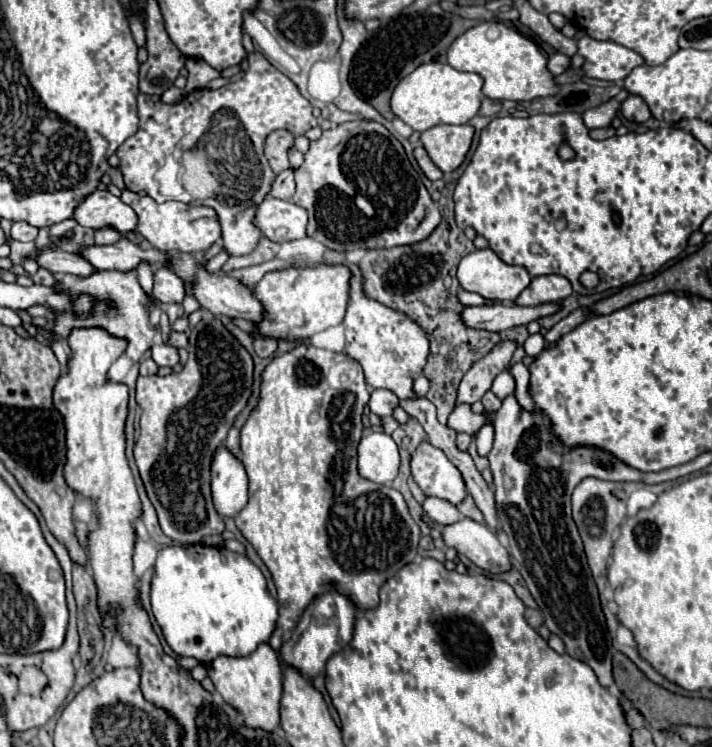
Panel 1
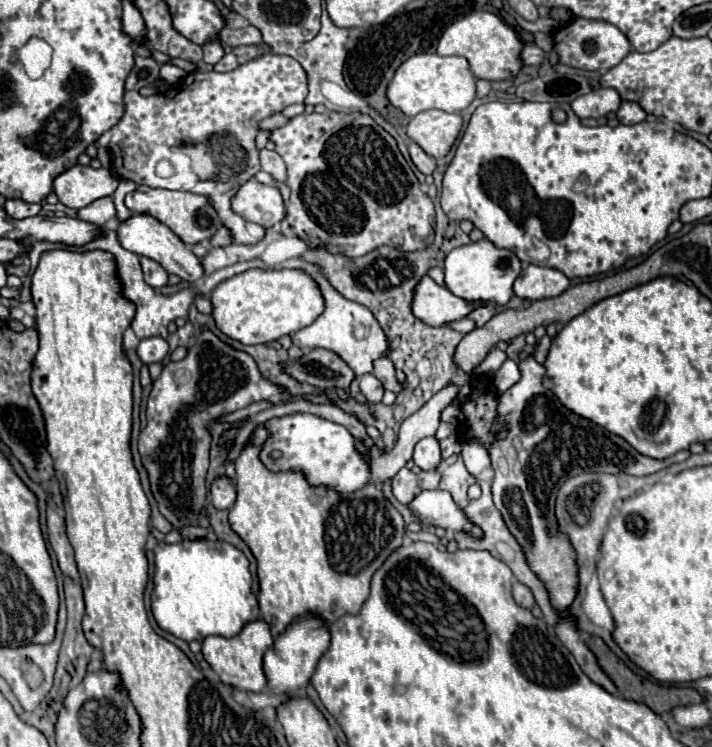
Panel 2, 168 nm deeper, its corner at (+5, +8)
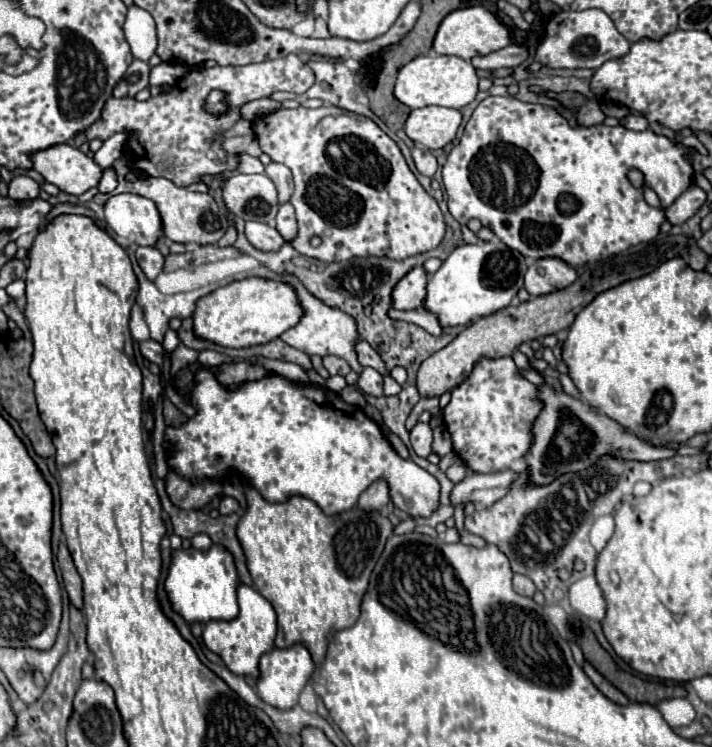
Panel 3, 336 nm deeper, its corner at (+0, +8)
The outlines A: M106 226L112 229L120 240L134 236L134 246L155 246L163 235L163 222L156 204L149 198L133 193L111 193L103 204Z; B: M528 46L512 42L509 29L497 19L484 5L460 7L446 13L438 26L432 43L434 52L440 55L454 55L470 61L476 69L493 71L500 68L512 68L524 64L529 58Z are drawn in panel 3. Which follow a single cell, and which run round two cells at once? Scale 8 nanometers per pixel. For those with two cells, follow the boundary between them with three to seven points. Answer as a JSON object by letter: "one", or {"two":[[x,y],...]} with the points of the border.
{"A":"one","B":{"two":[[511,43],[488,53],[474,55],[470,60]]}}

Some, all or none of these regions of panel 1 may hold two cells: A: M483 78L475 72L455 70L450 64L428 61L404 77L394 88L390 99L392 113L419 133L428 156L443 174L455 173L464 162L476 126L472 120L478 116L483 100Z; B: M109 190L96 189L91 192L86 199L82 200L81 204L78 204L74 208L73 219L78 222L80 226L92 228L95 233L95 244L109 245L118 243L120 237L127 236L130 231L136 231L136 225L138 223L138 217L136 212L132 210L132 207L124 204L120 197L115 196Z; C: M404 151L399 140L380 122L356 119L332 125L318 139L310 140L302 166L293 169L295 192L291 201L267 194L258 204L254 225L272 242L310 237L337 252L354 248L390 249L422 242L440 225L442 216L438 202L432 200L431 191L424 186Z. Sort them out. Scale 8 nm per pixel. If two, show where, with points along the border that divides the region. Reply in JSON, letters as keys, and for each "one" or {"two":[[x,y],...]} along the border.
{"A":{"two":[[471,122],[460,124],[437,123],[419,133]]},"B":{"two":[[97,231],[100,227],[110,226],[122,235]]},"C":{"two":[[291,201],[299,205],[307,214],[307,224],[305,227],[305,234],[307,236]]}}

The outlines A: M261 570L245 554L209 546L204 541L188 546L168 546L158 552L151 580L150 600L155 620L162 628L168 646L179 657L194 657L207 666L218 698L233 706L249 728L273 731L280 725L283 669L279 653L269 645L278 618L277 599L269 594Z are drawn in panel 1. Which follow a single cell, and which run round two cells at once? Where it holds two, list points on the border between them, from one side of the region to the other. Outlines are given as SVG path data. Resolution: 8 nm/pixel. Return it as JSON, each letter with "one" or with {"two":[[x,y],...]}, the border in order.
{"A":{"two":[[268,643],[265,641],[260,643],[246,655],[218,655],[208,666]]}}

